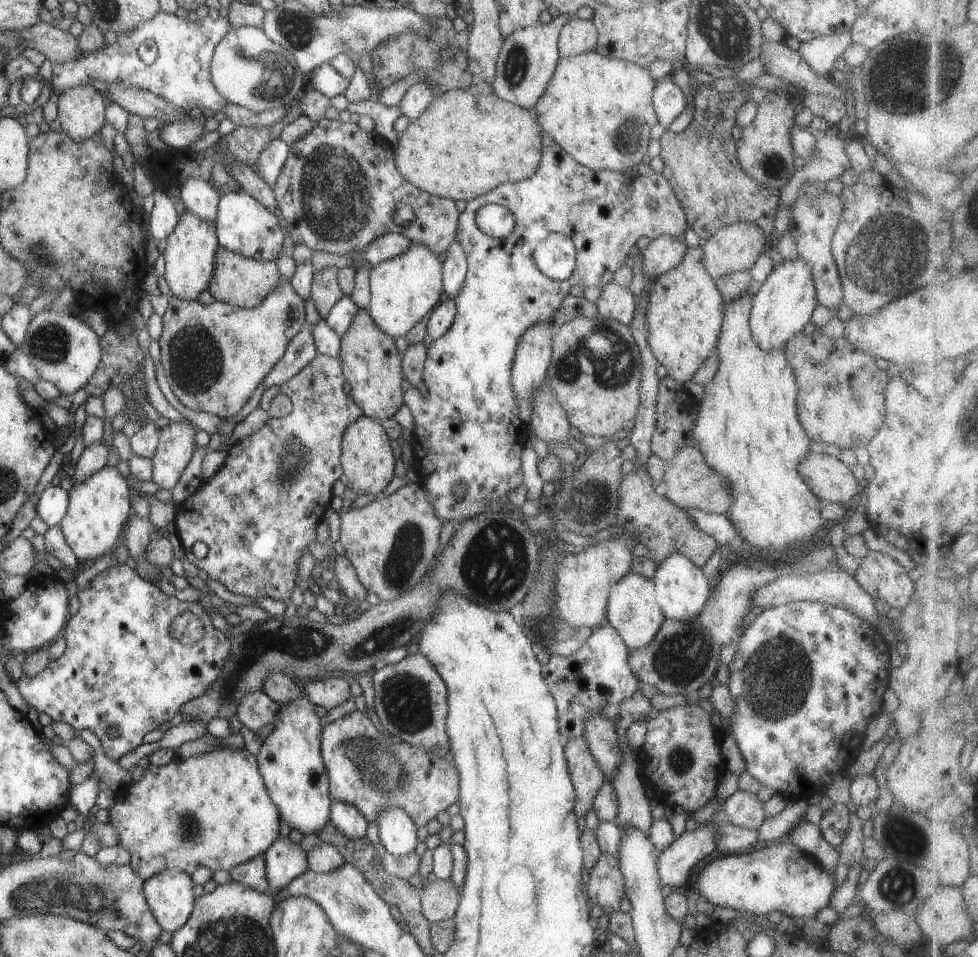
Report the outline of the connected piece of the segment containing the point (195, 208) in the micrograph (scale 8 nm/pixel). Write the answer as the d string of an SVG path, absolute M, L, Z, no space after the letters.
M194 176L188 178L179 189L181 201L188 212L200 216L200 220L215 222L220 196L212 184Z

